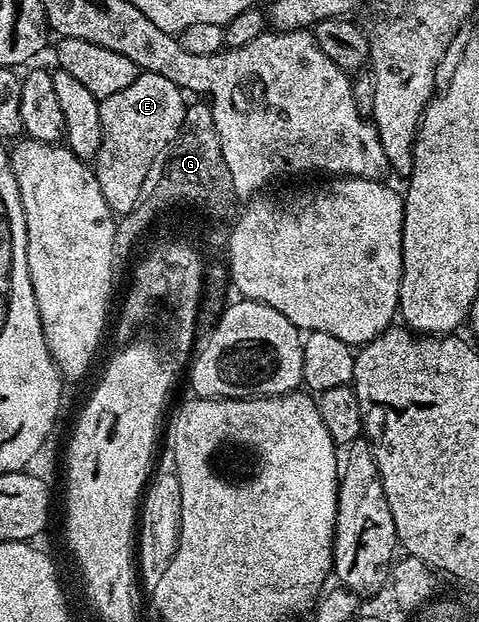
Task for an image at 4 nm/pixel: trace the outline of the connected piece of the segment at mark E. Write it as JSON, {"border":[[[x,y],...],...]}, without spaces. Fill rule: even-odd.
{"border":[[[138,71],[131,86],[100,101],[99,122],[103,122],[103,142],[91,167],[97,176],[99,190],[103,190],[103,198],[107,198],[107,206],[118,217],[123,217],[134,209],[155,156],[179,134],[187,96],[183,89],[171,82],[171,78]]]}

